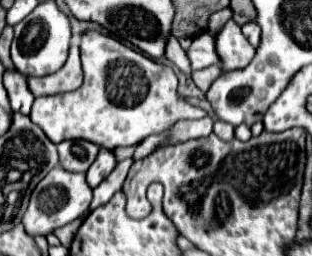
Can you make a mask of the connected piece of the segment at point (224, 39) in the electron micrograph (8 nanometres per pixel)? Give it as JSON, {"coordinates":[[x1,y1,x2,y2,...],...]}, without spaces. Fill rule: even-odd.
{"coordinates":[[232,19,218,31,216,35,216,53,222,61,222,71,236,71,244,69,252,57,254,57,254,47,244,39,240,25,236,25]]}

